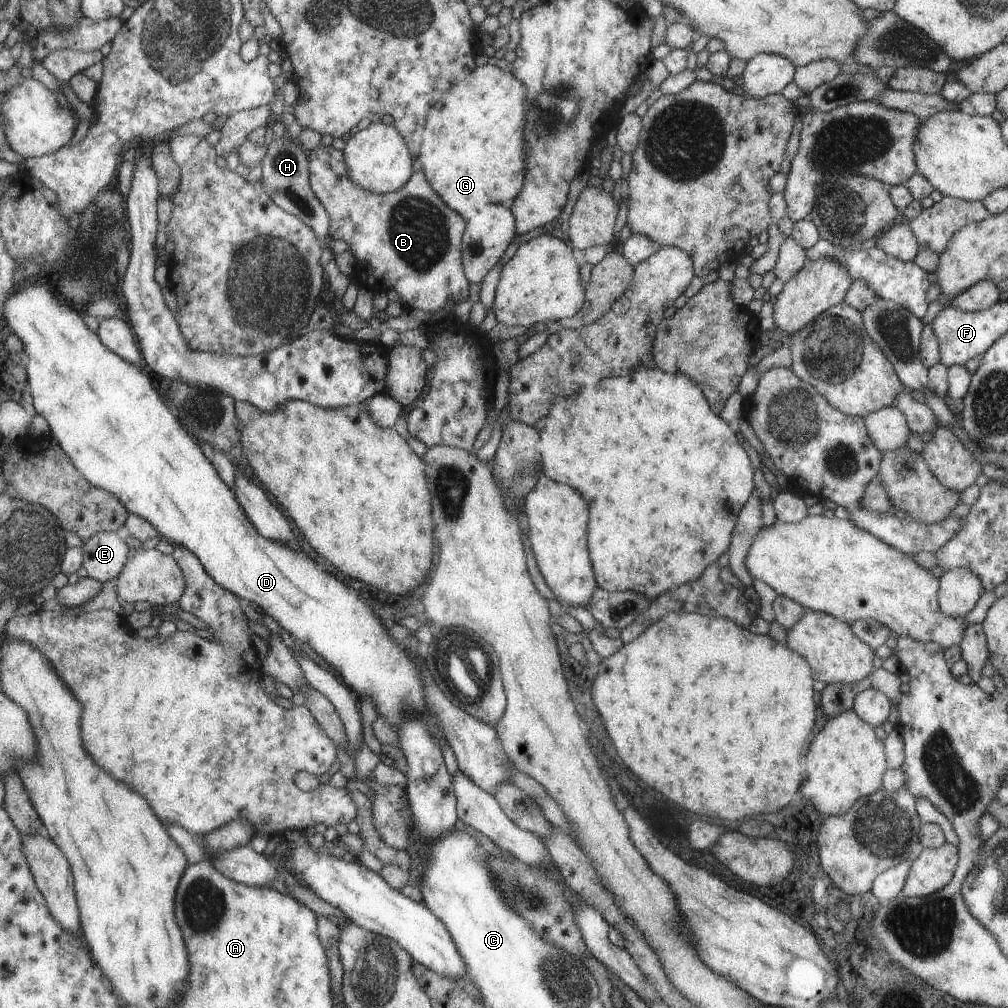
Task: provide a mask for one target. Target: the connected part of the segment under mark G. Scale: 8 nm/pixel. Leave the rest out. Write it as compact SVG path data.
M487 63L454 84L428 112L419 153L421 170L441 200L465 220L485 205L515 199L521 190L526 161L523 138L525 93L525 86L509 70L503 72Z

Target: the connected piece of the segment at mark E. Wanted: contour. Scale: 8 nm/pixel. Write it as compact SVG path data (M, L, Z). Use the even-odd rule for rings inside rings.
M116 531L98 532L83 541L81 548L88 576L104 584L114 582L121 574L130 551L127 542Z

